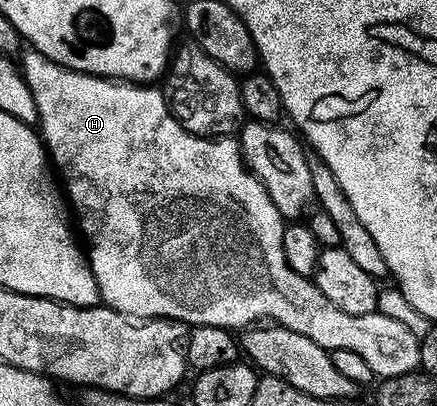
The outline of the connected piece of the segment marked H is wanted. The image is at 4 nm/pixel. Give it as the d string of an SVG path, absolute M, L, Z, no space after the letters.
M25 50L20 53L20 56L21 74L25 77L27 86L35 98L39 135L44 141L52 167L59 173L60 183L67 193L67 200L71 205L71 212L79 232L81 227L80 235L83 240L85 235L87 259L95 274L97 294L104 307L113 308L120 316L136 318L141 322L155 319L176 320L186 326L206 324L230 330L241 330L258 322L282 324L287 326L287 330L295 330L295 334L304 334L306 338L311 338L311 342L324 348L355 350L355 354L359 354L359 358L363 358L363 362L371 366L374 377L402 376L408 372L418 371L421 363L421 341L415 334L411 334L411 330L407 330L407 326L402 326L400 322L395 322L395 318L387 318L378 311L371 314L347 314L339 310L335 302L327 302L327 298L318 290L310 277L295 274L295 270L287 266L287 258L283 258L283 230L287 221L279 214L279 210L275 210L275 202L271 202L267 190L263 190L257 177L245 167L236 139L217 141L192 136L169 113L170 105L160 87L150 86L145 82L118 82L104 76L89 76L86 72L76 72L55 63L42 52Z

